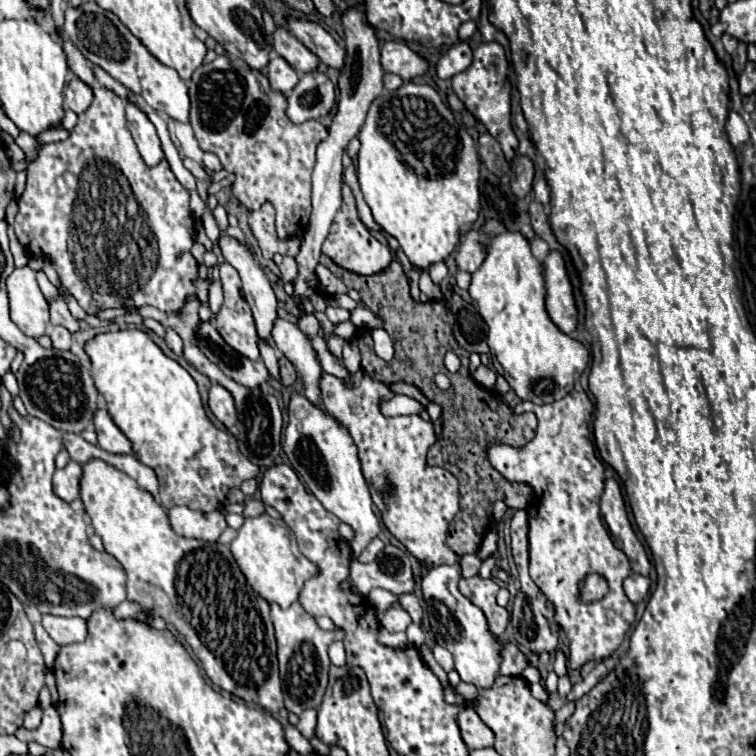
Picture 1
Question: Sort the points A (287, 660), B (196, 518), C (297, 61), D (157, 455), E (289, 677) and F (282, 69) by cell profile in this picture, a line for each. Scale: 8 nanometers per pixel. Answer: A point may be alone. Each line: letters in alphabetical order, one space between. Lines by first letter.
A E
B
C
D
F

